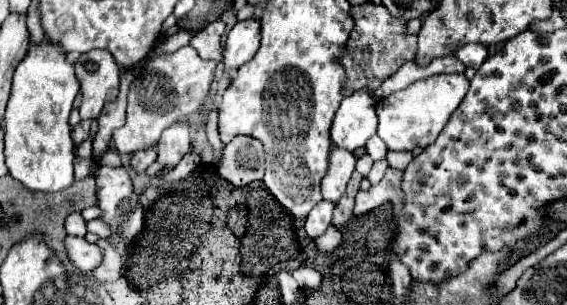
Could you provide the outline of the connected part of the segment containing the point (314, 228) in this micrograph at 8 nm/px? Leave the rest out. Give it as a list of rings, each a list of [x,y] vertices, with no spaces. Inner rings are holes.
[[[322,200],[320,204],[316,204],[312,208],[312,212],[306,218],[306,234],[314,240],[318,236],[322,236],[326,232],[326,228],[332,222],[332,212],[334,212],[334,204]]]

